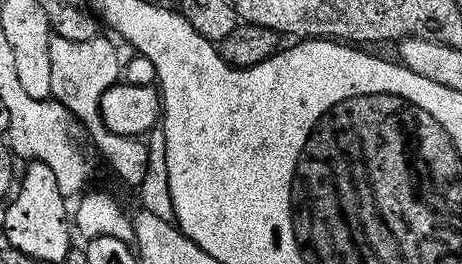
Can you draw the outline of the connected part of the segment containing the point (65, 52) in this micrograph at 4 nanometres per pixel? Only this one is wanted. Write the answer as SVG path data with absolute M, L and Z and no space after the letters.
M98 36L87 44L75 44L71 40L51 37L51 88L52 97L65 105L81 122L88 137L93 137L99 153L105 157L107 165L113 169L113 174L125 186L139 188L143 180L147 180L149 167L149 148L144 141L136 138L115 136L103 124L101 105L103 96L112 86L118 85L123 74L123 58L117 55L117 50L105 39Z

